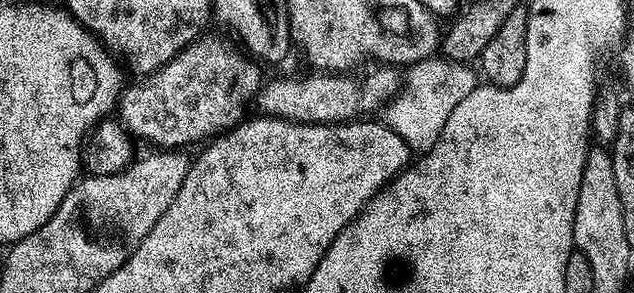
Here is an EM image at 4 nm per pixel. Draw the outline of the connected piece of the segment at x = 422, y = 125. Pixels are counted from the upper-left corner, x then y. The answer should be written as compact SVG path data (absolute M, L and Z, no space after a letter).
M433 57L407 66L402 86L394 92L384 108L386 126L409 145L411 152L430 151L432 145L436 145L440 129L444 129L452 109L456 109L456 105L460 105L460 101L464 101L464 97L474 91L476 80L473 70L473 66L451 63L444 57Z

